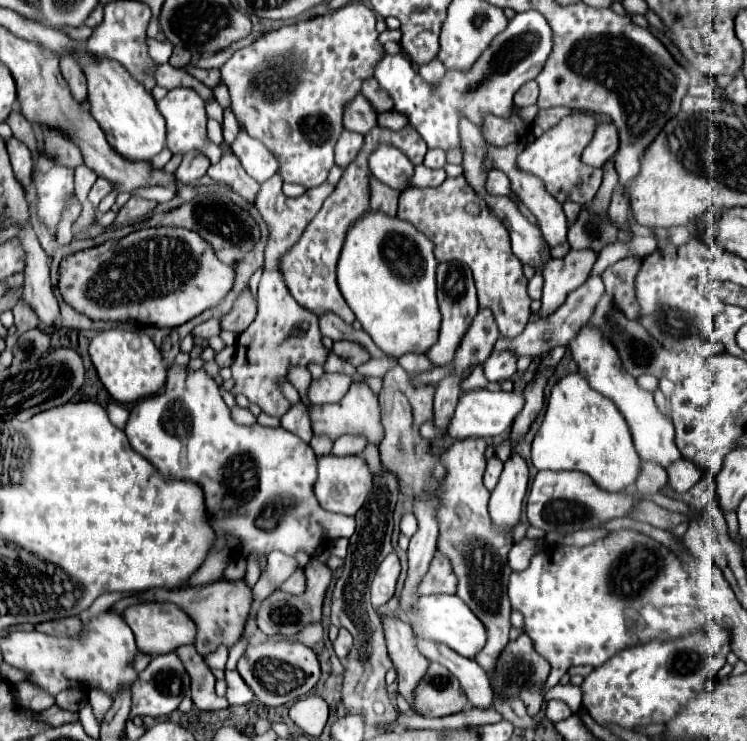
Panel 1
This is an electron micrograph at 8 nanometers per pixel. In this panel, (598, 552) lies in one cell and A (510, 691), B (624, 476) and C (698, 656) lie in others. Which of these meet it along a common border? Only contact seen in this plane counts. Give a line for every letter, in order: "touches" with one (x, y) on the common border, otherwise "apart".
A: touches (542, 656)
B: apart
C: touches (654, 639)

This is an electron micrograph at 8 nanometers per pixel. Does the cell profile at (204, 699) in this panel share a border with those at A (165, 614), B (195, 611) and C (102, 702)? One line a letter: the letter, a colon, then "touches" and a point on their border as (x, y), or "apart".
A: touches (182, 645)
B: touches (197, 650)
C: apart

